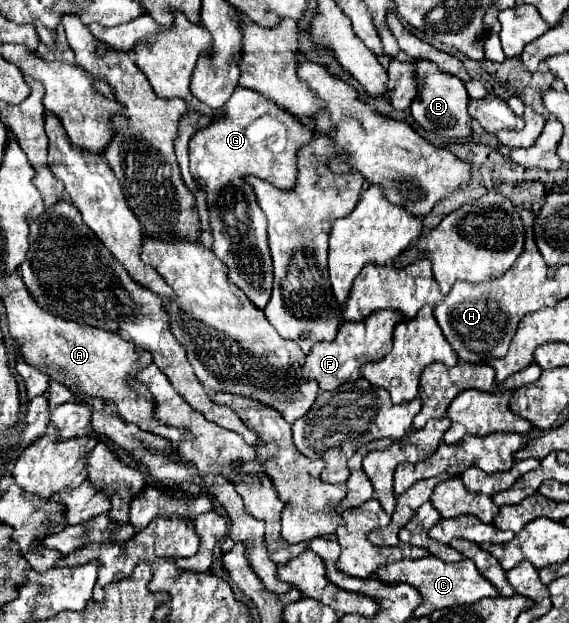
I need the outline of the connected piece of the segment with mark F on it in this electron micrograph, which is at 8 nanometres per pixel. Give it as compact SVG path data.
M381 310L373 316L365 318L363 322L343 322L333 342L315 344L305 358L305 366L297 372L299 378L315 380L319 390L337 390L345 382L353 382L359 378L359 370L367 362L379 362L385 354L389 354L393 347L393 328L403 322L399 312Z

